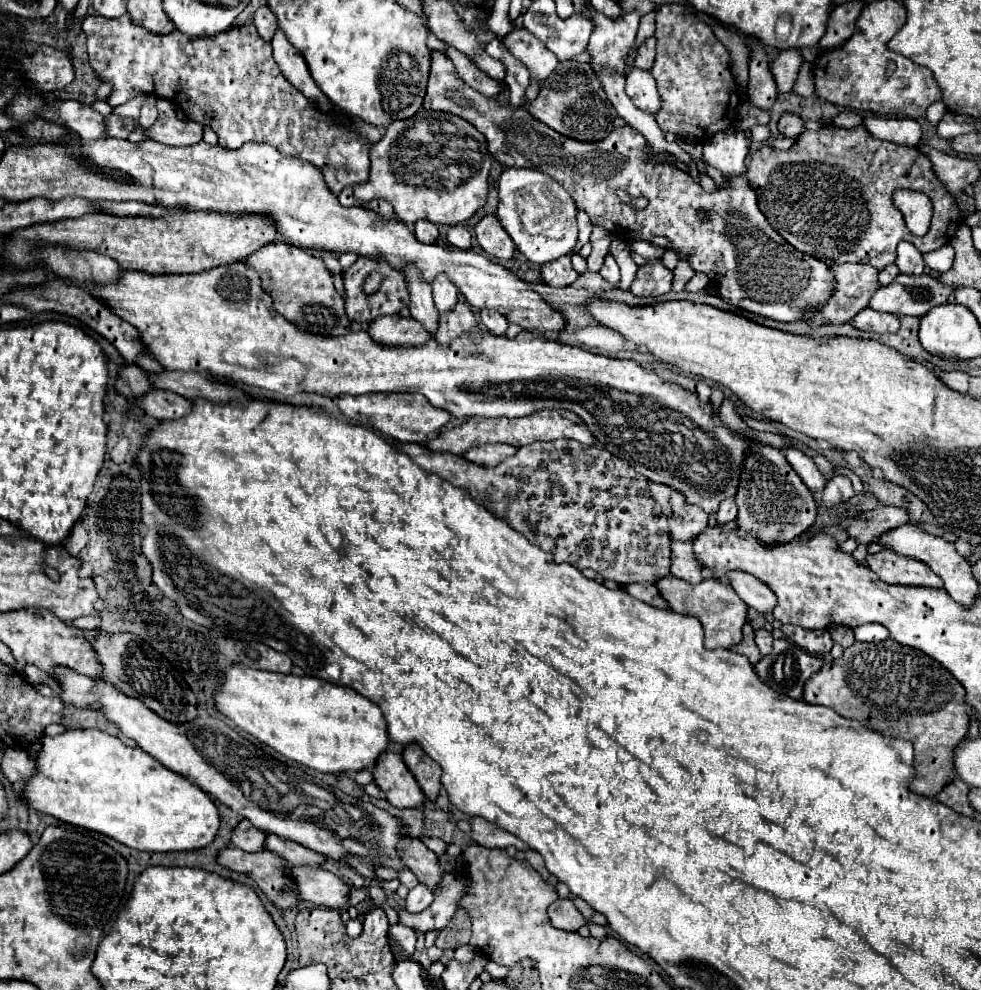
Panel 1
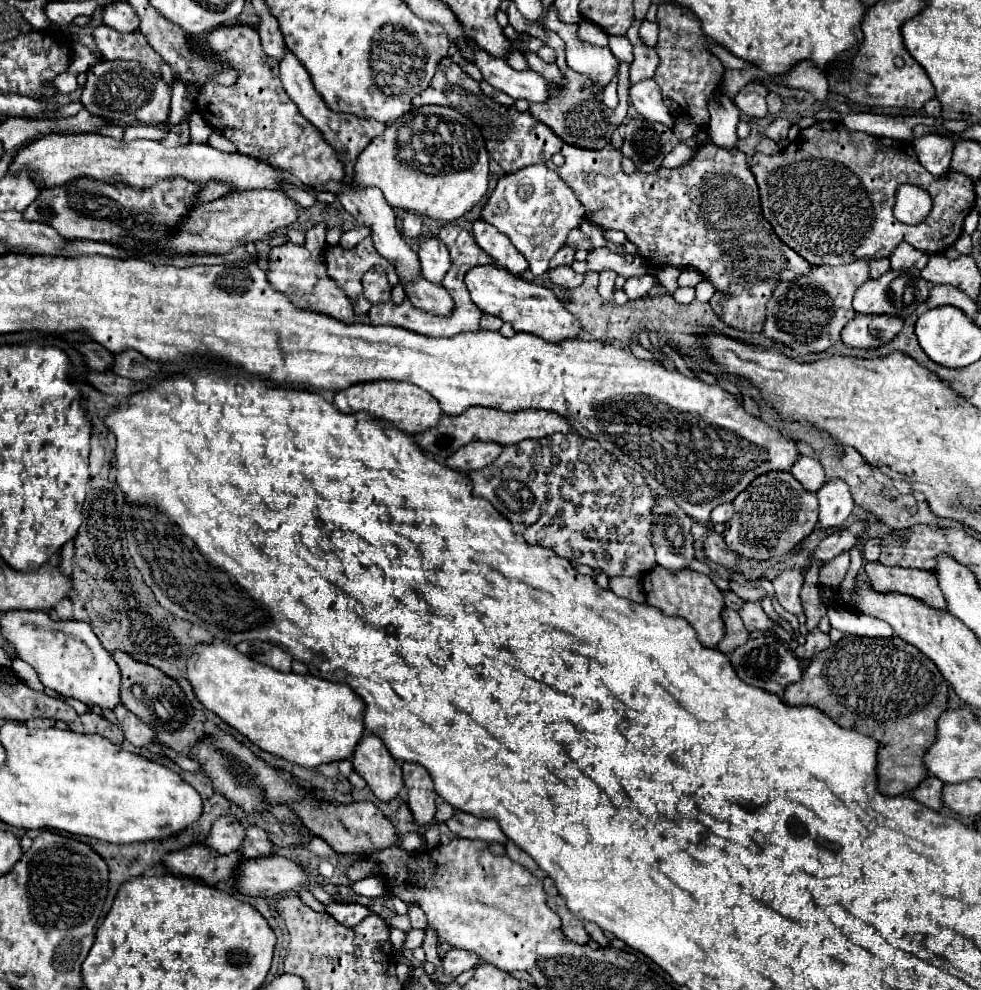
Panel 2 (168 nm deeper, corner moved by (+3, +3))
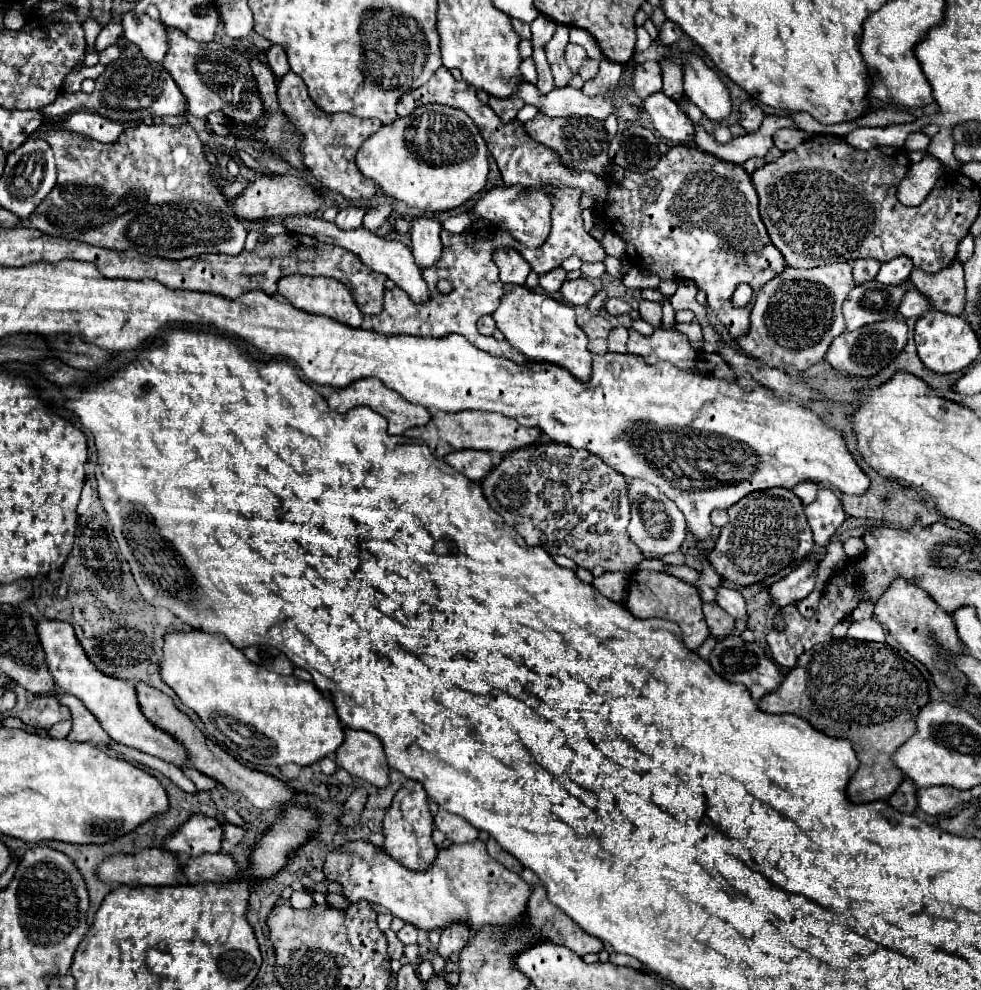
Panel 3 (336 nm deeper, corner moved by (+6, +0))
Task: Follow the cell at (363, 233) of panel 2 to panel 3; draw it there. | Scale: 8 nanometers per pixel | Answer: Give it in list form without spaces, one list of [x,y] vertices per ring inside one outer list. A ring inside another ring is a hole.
[[[379,204],[377,208],[373,208],[373,210],[369,210],[367,214],[365,214],[365,218],[363,218],[363,228],[365,230],[369,230],[371,234],[375,234],[381,226],[383,226],[383,222],[387,220],[387,216],[391,214],[391,204]]]

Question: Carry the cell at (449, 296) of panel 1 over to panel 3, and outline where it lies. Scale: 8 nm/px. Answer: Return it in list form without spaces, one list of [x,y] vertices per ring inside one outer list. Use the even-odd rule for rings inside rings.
[[[417,218],[413,220],[413,228],[411,228],[411,240],[413,240],[413,258],[415,258],[415,264],[419,268],[431,268],[439,262],[441,258],[441,250],[443,250],[443,244],[441,244],[441,224],[435,220],[435,218]]]

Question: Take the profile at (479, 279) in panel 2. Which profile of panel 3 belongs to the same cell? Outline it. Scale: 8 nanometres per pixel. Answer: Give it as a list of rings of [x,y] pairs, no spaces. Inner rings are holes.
[[[503,286],[501,302],[491,316],[507,342],[529,360],[559,364],[573,372],[579,380],[589,380],[593,354],[587,350],[587,336],[577,326],[575,312],[569,304],[557,302],[549,294],[527,290],[525,286]]]

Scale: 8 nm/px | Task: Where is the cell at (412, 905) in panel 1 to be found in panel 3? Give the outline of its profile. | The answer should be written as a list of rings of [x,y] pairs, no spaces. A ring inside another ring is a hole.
[[[405,924],[405,926],[397,932],[397,936],[399,936],[399,940],[401,940],[403,944],[413,944],[413,942],[417,942],[417,928],[415,928],[413,924]]]

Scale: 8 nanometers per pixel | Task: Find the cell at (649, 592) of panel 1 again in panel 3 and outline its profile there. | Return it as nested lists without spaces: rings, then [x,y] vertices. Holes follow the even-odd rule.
[[[605,572],[603,576],[593,580],[593,586],[609,600],[623,602],[627,598],[627,582],[629,574],[625,572]]]

